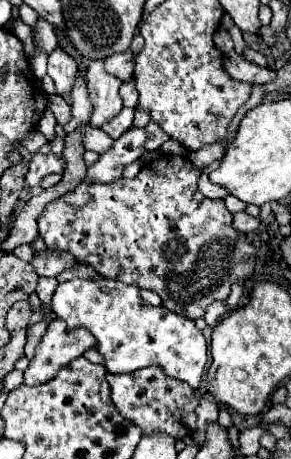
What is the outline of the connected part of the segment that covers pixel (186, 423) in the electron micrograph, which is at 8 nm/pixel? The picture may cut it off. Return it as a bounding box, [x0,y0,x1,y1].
[106,366,198,440]

